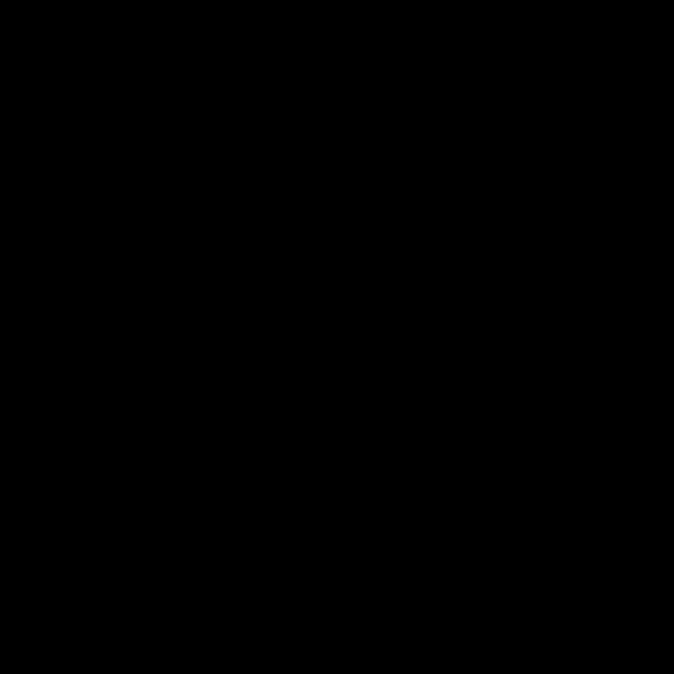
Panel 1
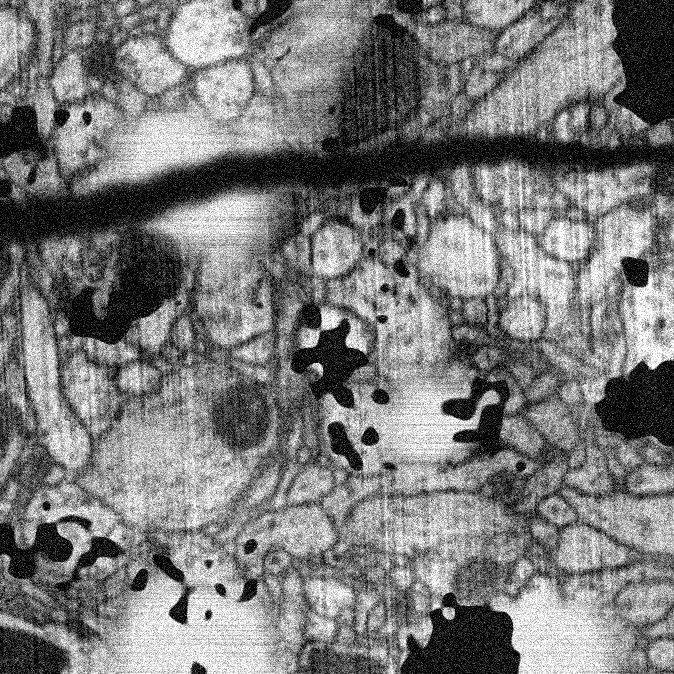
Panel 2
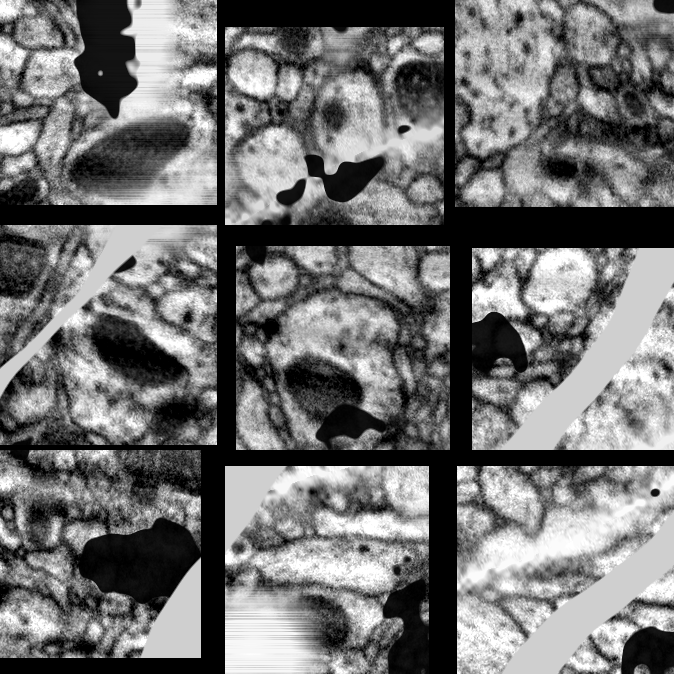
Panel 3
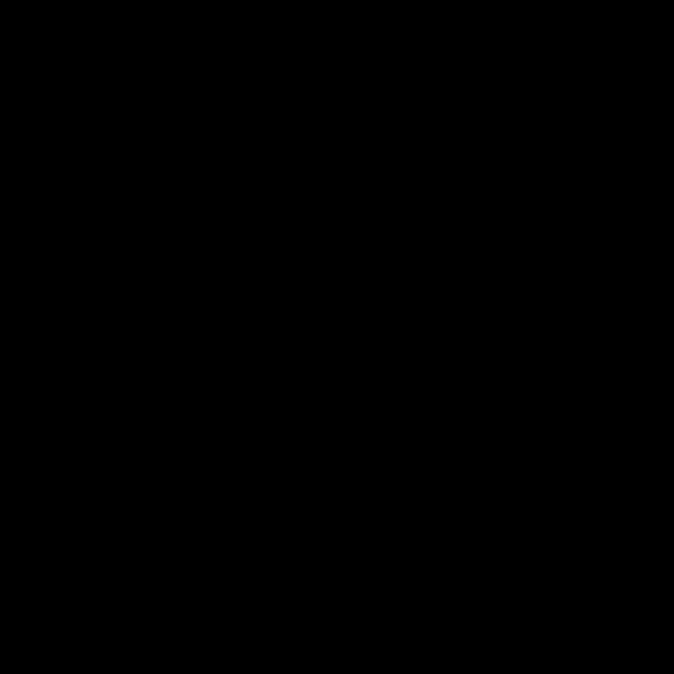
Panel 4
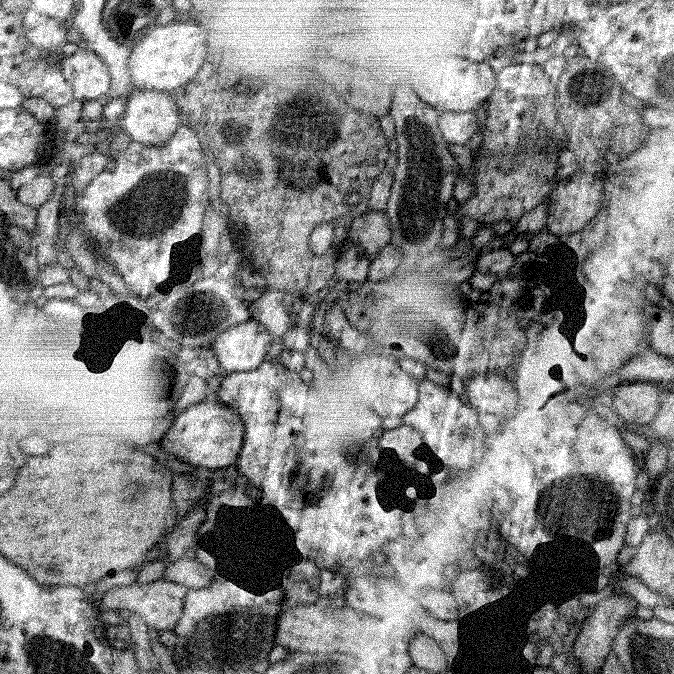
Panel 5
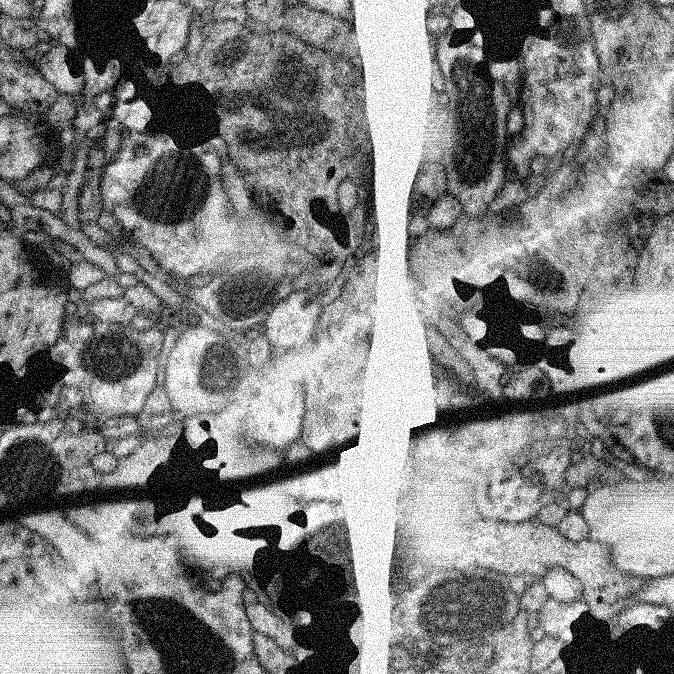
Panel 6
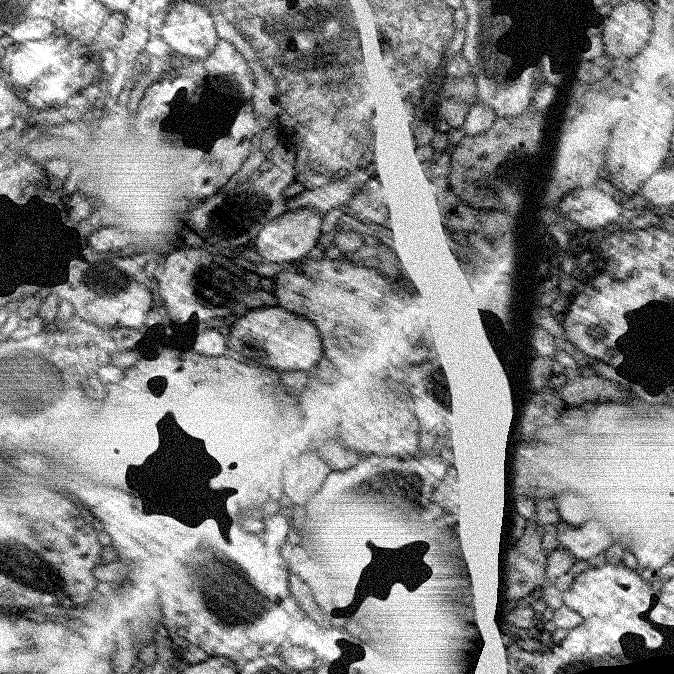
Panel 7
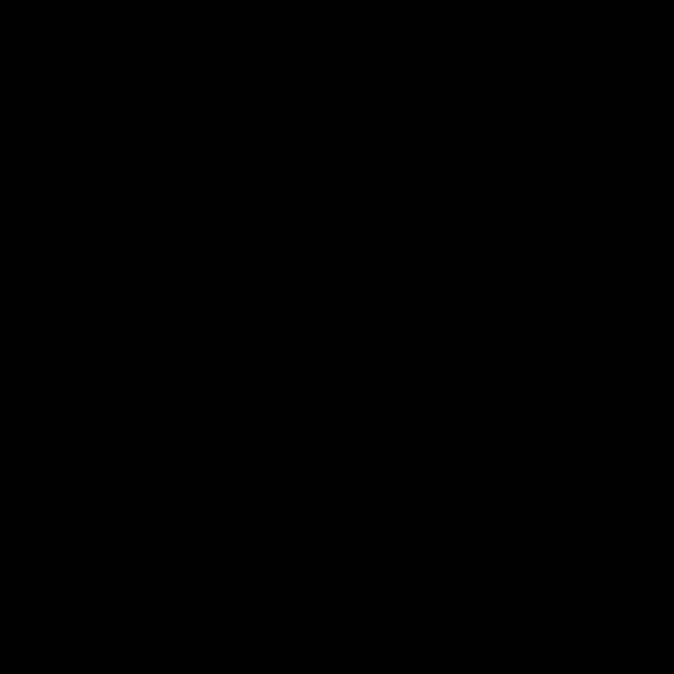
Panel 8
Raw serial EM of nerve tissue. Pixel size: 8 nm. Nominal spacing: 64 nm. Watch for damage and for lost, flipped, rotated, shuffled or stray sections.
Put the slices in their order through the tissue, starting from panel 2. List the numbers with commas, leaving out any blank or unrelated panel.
2, 3, 5, 6, 7

